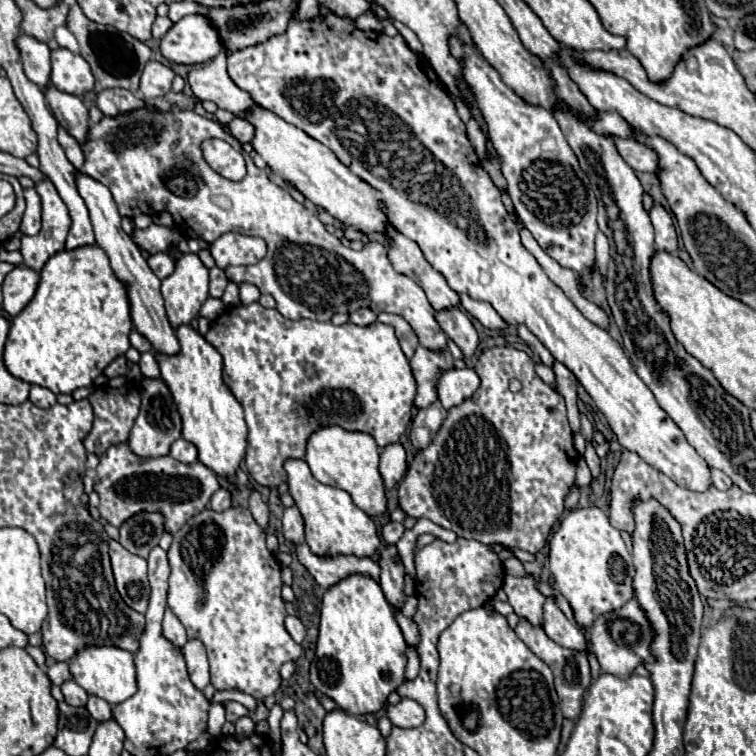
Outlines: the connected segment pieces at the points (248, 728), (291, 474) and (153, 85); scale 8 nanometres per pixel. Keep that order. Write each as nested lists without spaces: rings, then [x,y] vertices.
[[[246,715],[246,717],[240,717],[238,721],[236,721],[236,737],[248,737],[248,735],[252,735],[254,733],[254,721]]]
[[[286,459],[284,471],[288,475],[288,491],[300,509],[306,525],[306,543],[316,555],[348,555],[354,553],[358,557],[370,557],[380,547],[380,537],[372,519],[352,503],[350,495],[338,487],[324,485],[314,479],[304,459]]]
[[[148,61],[144,67],[142,79],[140,79],[140,91],[146,99],[156,99],[166,95],[172,89],[172,79],[176,77],[174,69],[160,63],[160,61]]]

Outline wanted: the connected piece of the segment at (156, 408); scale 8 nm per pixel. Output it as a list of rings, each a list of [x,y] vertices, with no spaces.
[[[144,379],[140,415],[136,417],[136,423],[134,423],[134,427],[130,431],[130,439],[128,439],[132,453],[140,459],[166,457],[170,453],[170,445],[180,437],[182,437],[182,419],[176,411],[170,389],[164,385],[162,379]]]

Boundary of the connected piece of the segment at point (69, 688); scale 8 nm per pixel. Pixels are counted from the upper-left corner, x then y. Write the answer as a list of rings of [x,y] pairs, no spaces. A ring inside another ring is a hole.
[[[72,679],[62,683],[62,693],[64,693],[66,703],[74,705],[74,707],[82,707],[88,701],[88,693],[76,681],[72,681]]]

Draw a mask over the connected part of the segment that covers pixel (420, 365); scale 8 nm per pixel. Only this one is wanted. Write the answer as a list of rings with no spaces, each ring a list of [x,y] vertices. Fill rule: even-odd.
[[[418,347],[414,357],[410,359],[410,367],[412,367],[414,379],[418,383],[418,393],[416,393],[414,405],[422,409],[422,407],[432,405],[438,399],[436,381],[444,369],[454,367],[454,357],[448,349],[430,351],[426,347]]]

